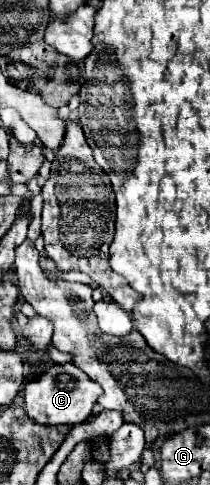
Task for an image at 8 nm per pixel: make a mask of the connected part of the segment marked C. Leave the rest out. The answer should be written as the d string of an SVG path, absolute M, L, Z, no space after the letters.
M72 363L52 365L48 371L36 375L32 381L28 381L24 387L26 413L42 425L84 423L90 417L90 411L94 409L100 395L102 395L102 387L98 383L94 383L84 371L80 371Z

